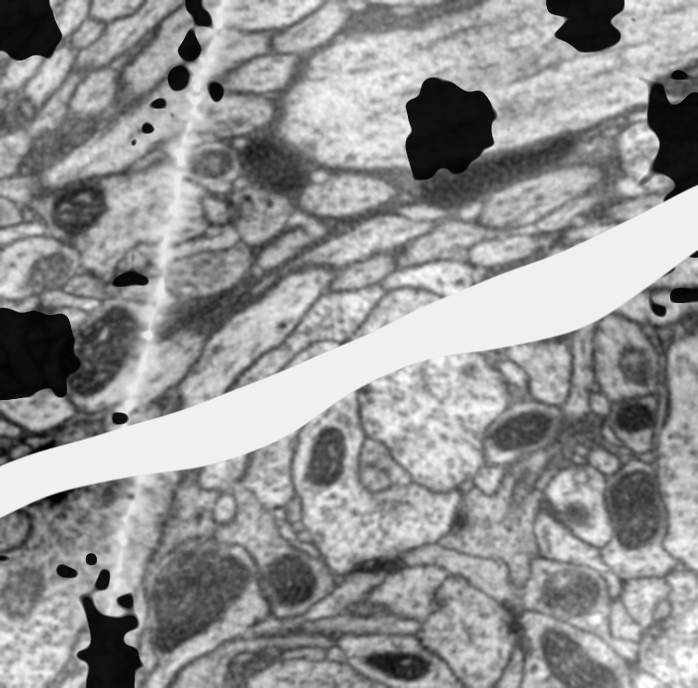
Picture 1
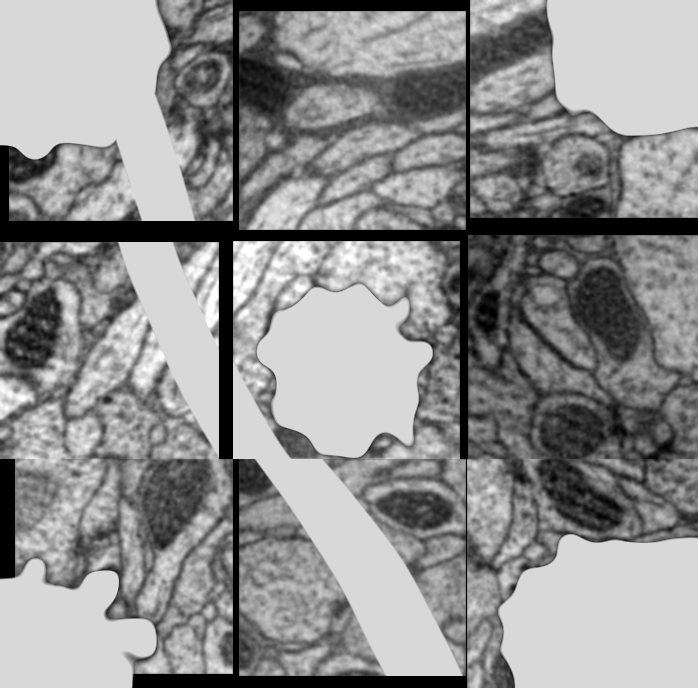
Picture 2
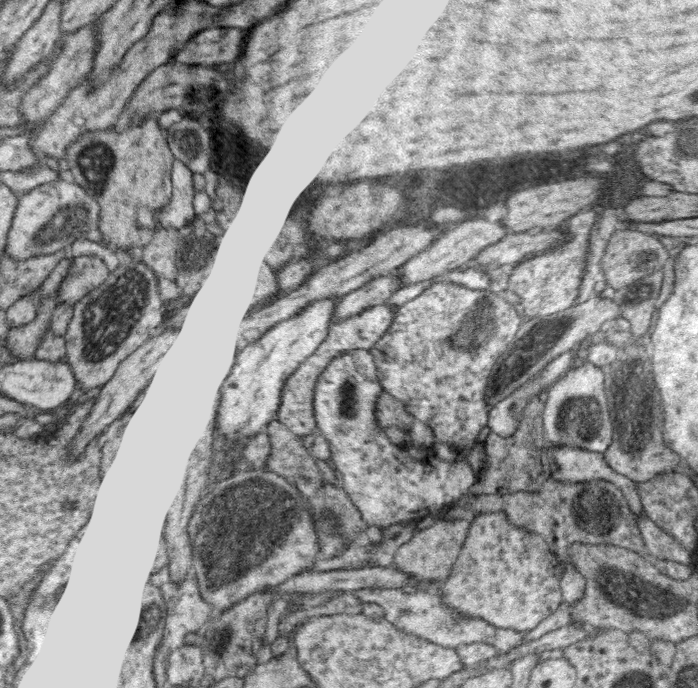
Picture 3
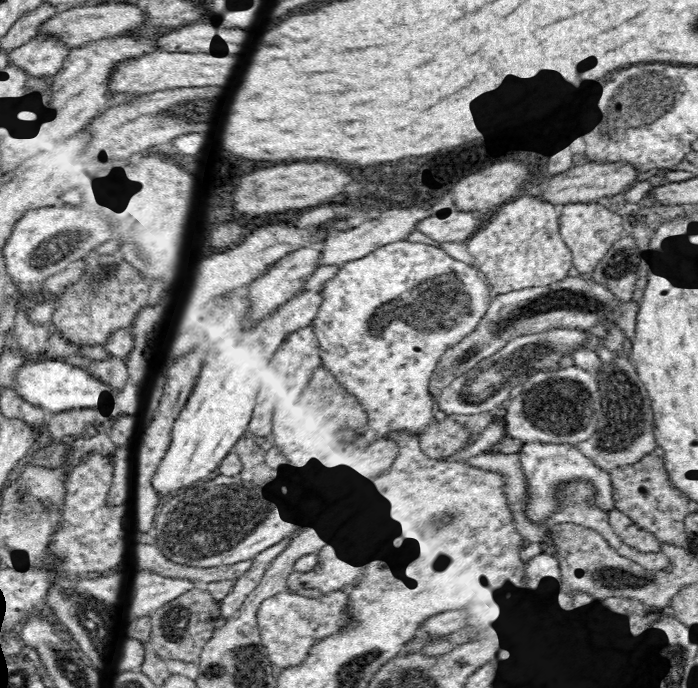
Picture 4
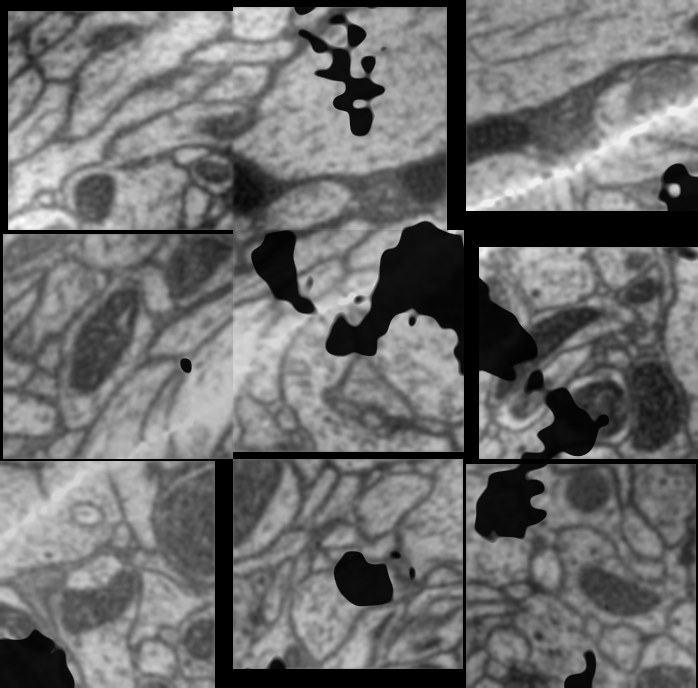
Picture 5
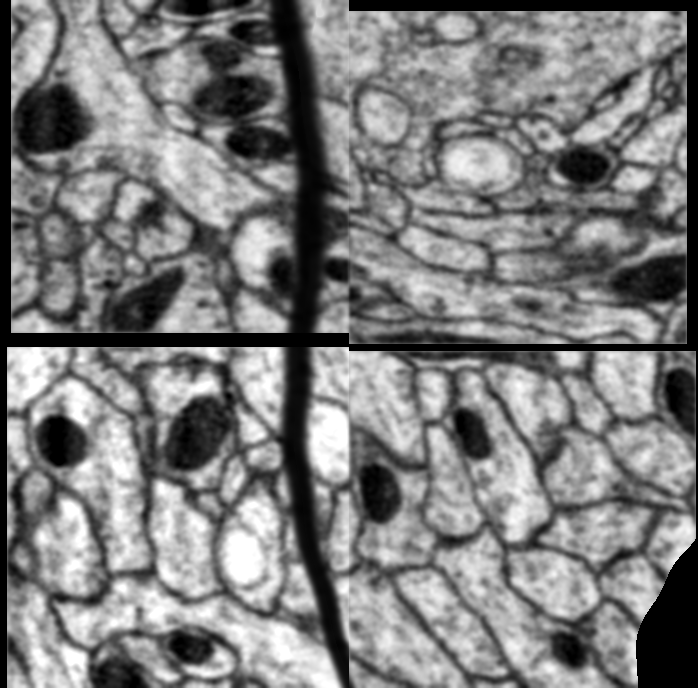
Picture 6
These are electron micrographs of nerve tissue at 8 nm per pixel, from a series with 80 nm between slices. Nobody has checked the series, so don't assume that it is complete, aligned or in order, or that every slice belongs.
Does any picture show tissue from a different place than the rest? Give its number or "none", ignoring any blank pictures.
6

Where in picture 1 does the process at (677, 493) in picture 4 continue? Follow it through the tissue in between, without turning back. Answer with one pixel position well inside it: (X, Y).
(640, 596)

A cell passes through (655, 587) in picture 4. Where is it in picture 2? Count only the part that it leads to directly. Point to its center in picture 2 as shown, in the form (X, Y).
(567, 496)

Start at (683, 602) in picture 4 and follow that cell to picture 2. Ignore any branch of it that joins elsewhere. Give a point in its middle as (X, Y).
(657, 514)

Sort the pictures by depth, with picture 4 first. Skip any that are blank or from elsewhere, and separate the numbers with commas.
4, 5, 3, 1, 2

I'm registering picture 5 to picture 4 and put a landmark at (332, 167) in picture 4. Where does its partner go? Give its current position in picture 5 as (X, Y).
(329, 190)

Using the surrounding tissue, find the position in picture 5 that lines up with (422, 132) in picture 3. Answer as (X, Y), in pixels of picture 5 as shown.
(379, 135)

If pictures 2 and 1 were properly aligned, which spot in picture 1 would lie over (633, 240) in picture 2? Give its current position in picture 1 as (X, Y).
(675, 445)

